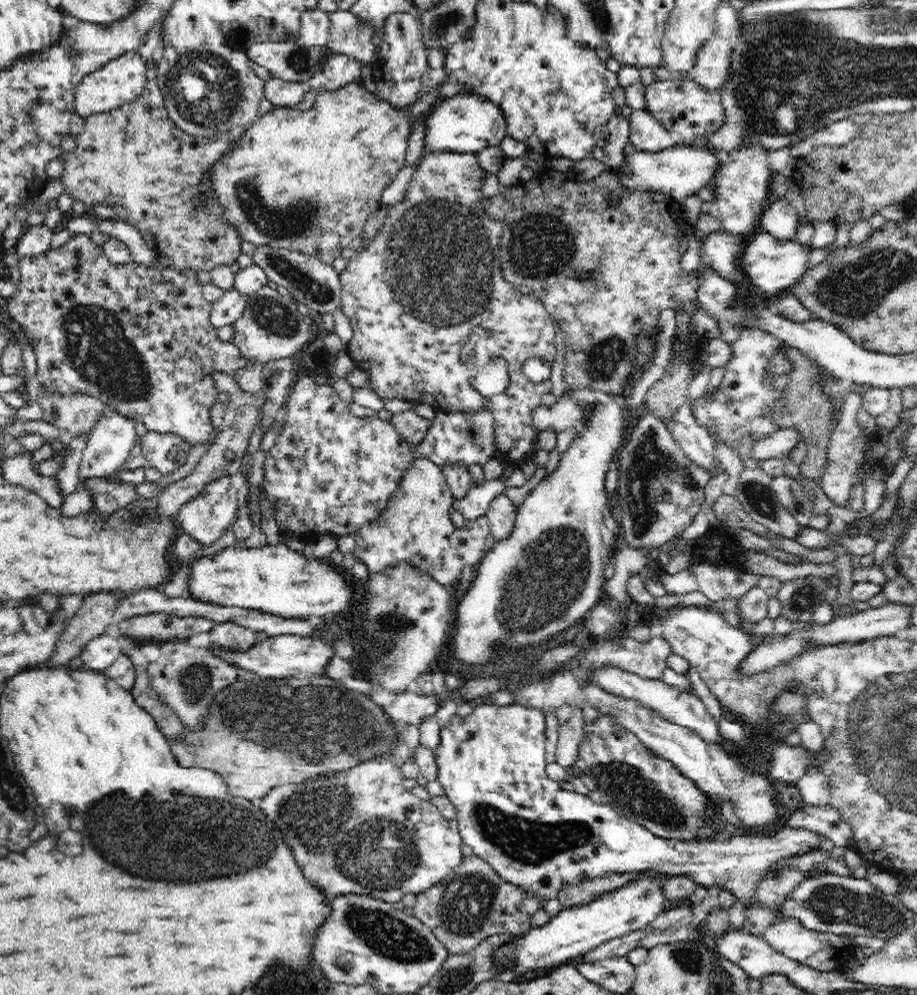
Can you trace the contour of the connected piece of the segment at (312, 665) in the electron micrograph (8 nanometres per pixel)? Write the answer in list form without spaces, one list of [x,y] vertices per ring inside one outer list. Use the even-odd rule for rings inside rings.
[[[280,634],[270,636],[264,641],[258,641],[254,647],[246,652],[220,650],[218,647],[210,646],[213,652],[230,664],[239,665],[246,671],[250,671],[257,677],[264,679],[286,679],[296,674],[314,674],[322,677],[324,670],[328,668],[330,658],[334,658],[334,644],[324,642],[324,635],[302,637],[296,634]]]

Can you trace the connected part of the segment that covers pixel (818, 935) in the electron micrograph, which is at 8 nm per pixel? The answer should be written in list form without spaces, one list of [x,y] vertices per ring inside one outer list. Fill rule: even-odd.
[[[780,917],[768,926],[761,935],[774,950],[781,952],[791,960],[821,971],[836,971],[848,965],[848,962],[858,956],[861,951],[854,946],[851,935],[837,935],[829,932],[818,932],[806,929],[800,920],[790,917]]]

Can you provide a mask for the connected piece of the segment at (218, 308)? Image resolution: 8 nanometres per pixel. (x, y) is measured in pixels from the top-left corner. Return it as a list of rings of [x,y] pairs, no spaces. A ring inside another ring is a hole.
[[[232,287],[211,303],[210,323],[216,328],[226,324],[232,325],[244,314],[248,306],[248,296]]]

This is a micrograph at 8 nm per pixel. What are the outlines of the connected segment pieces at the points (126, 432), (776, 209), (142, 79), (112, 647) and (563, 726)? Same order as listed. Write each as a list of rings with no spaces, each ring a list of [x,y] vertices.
[[[108,410],[97,420],[94,428],[88,433],[86,448],[83,450],[79,466],[80,484],[92,478],[109,477],[120,471],[132,448],[138,443],[135,421],[119,412]]]
[[[778,200],[763,210],[760,218],[760,228],[763,233],[776,239],[792,241],[799,226],[797,211],[788,201]]]
[[[132,49],[125,55],[103,64],[96,72],[85,75],[81,83],[75,87],[74,110],[82,118],[91,114],[106,112],[123,104],[136,100],[148,82],[146,77],[146,59],[138,53],[138,49]]]
[[[107,634],[94,637],[80,653],[83,668],[103,672],[122,653],[123,641]]]
[[[562,706],[554,714],[559,723],[558,744],[556,746],[556,764],[569,770],[579,760],[584,740],[585,722],[582,708]]]

